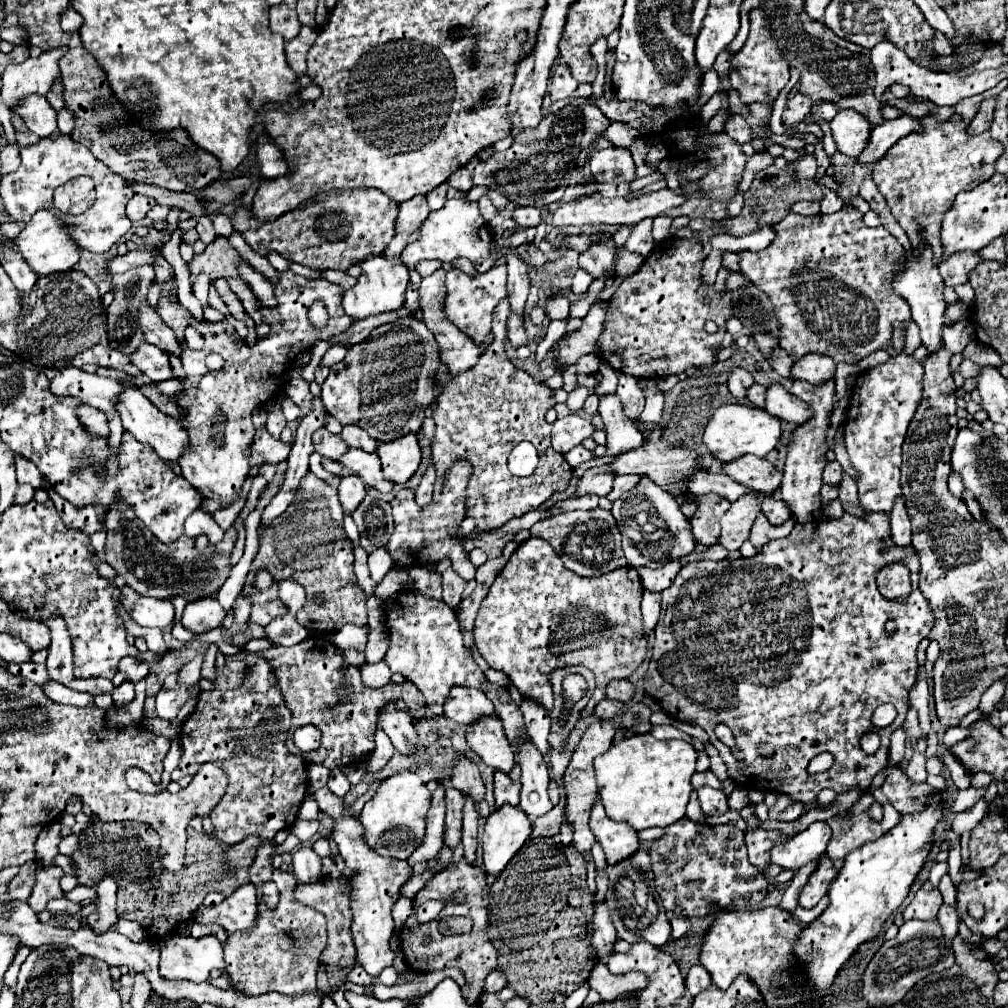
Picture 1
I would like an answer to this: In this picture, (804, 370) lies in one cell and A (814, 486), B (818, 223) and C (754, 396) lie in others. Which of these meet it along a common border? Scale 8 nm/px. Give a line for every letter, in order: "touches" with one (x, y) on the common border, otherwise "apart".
A: touches (812, 384)
B: touches (819, 354)
C: apart

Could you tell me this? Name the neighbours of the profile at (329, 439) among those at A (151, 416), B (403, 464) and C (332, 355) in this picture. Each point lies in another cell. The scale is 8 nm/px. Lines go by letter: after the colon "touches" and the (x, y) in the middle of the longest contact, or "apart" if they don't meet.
A: apart
B: apart
C: apart

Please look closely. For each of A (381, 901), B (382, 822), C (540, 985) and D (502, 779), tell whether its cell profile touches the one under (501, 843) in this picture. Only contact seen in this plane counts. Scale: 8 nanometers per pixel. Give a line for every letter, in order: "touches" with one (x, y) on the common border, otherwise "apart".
A: apart
B: apart
C: touches (511, 859)
D: touches (507, 804)

